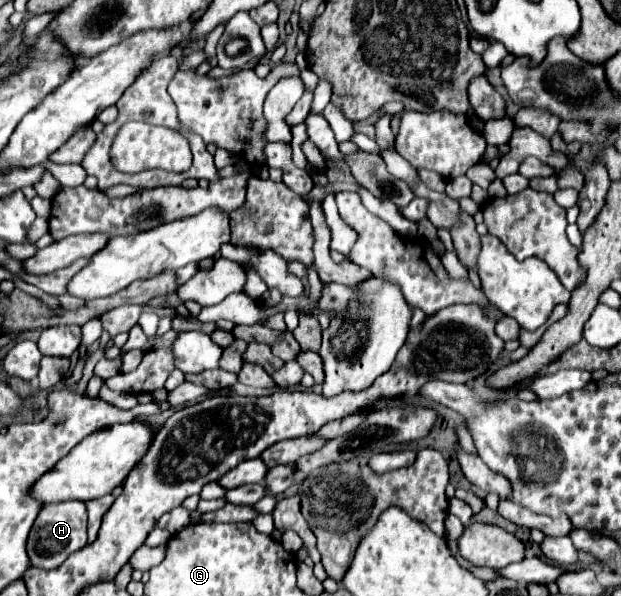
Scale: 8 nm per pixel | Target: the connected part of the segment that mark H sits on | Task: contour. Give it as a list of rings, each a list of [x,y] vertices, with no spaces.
[[[79,500],[59,502],[59,504],[45,504],[35,518],[35,524],[29,532],[27,540],[27,554],[33,566],[53,570],[59,568],[67,556],[87,546],[87,510],[85,504]]]

